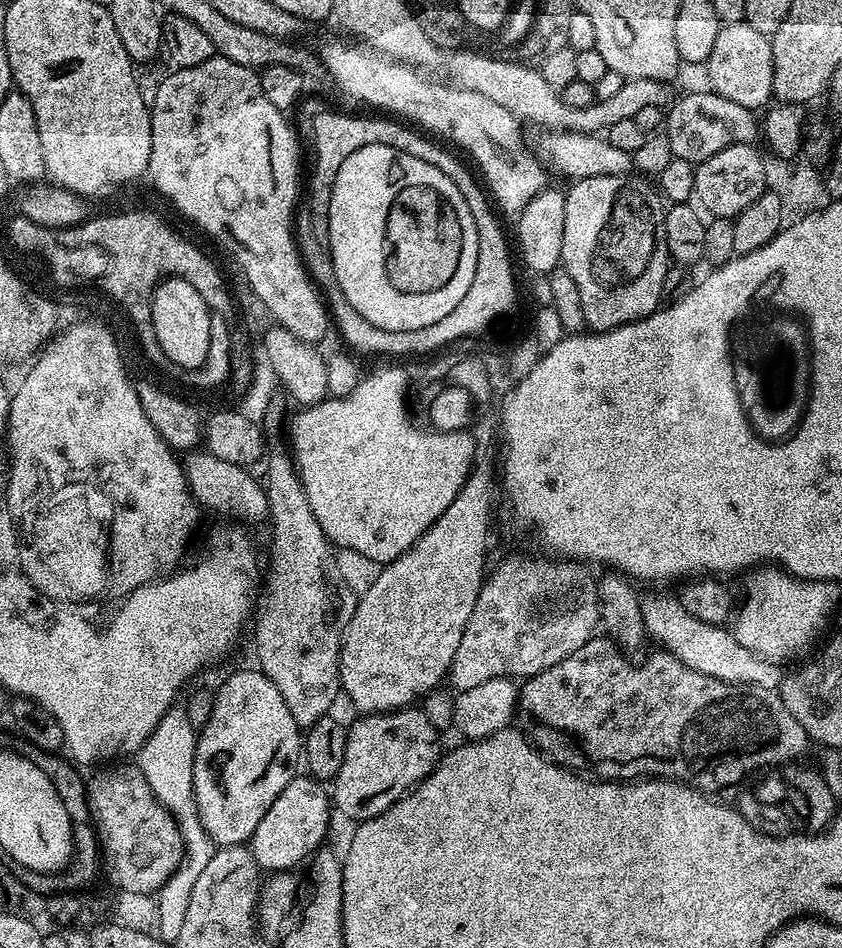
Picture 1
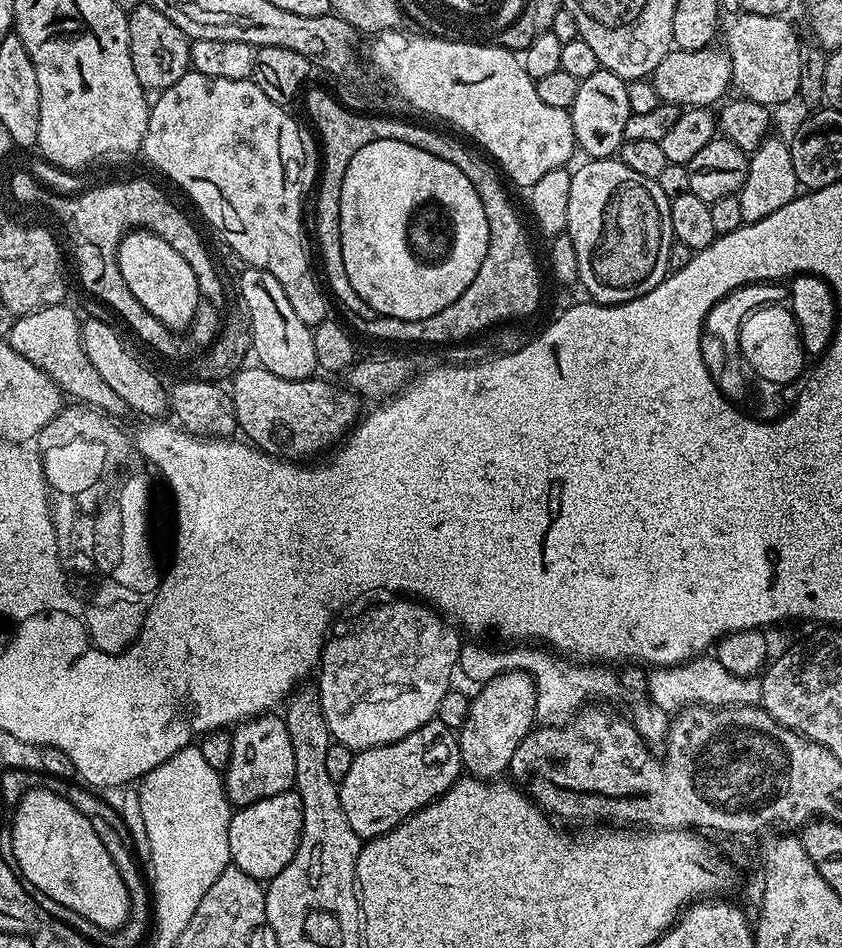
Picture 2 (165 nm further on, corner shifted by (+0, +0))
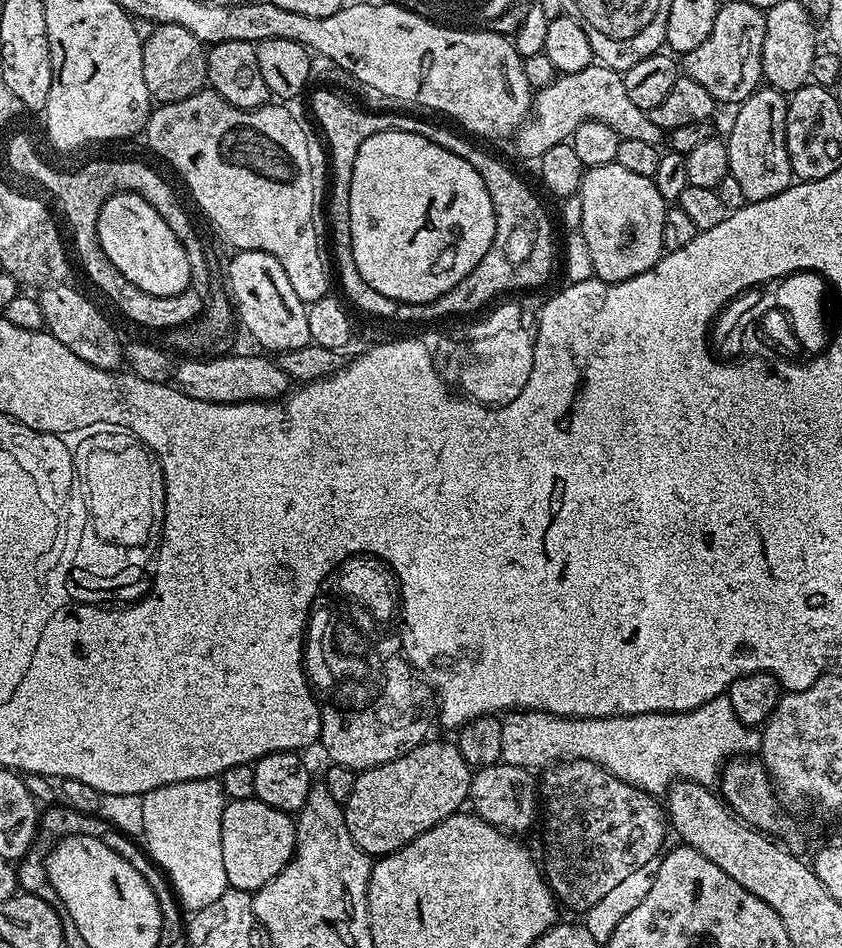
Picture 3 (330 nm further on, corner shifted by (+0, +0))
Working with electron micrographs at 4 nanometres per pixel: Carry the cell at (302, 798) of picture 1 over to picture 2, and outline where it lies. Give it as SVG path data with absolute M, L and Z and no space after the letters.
M295 790L237 807L230 822L230 861L261 882L273 880L292 861L302 834L302 802Z

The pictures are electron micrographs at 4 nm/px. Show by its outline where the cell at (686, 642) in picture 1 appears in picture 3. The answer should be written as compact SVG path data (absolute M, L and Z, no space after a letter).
M727 695L715 696L710 702L689 712L651 712L606 718L574 718L555 716L549 712L512 710L501 719L501 726L500 759L503 763L529 770L543 770L565 760L593 760L610 774L657 798L663 797L678 780L692 780L707 786L715 785L726 761L737 754L755 753L759 749L761 737L761 733L755 727L743 724L738 714L734 714L734 706L730 706Z

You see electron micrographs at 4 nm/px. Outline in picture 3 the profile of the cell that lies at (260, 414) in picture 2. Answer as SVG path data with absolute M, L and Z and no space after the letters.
M236 355L216 356L212 360L181 359L180 364L177 363L174 368L175 383L190 398L198 398L206 402L218 402L219 404L237 404L247 400L275 400L283 397L289 391L290 381L288 375L278 367L275 359L269 358L267 355L264 355L265 357Z

